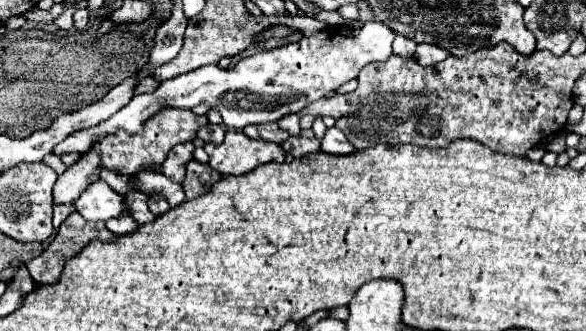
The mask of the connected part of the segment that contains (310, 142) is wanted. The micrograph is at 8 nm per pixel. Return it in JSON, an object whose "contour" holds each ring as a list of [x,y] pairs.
{"contour":[[[289,137],[281,147],[283,147],[283,151],[291,153],[293,157],[303,157],[307,153],[315,153],[321,149],[317,139],[305,139],[305,137]]]}

